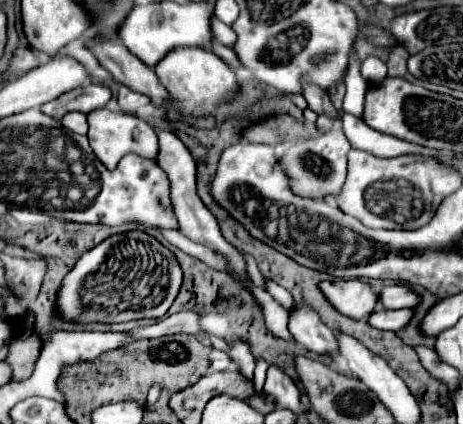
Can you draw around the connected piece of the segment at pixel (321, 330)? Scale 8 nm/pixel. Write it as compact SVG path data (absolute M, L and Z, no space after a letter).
M298 307L290 315L290 333L308 351L316 355L334 355L338 351L338 333L326 327L310 307Z

